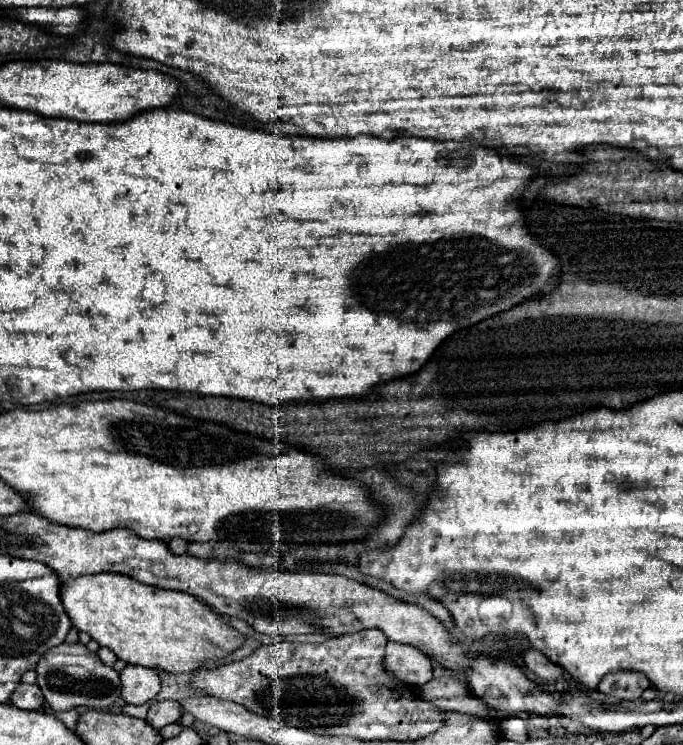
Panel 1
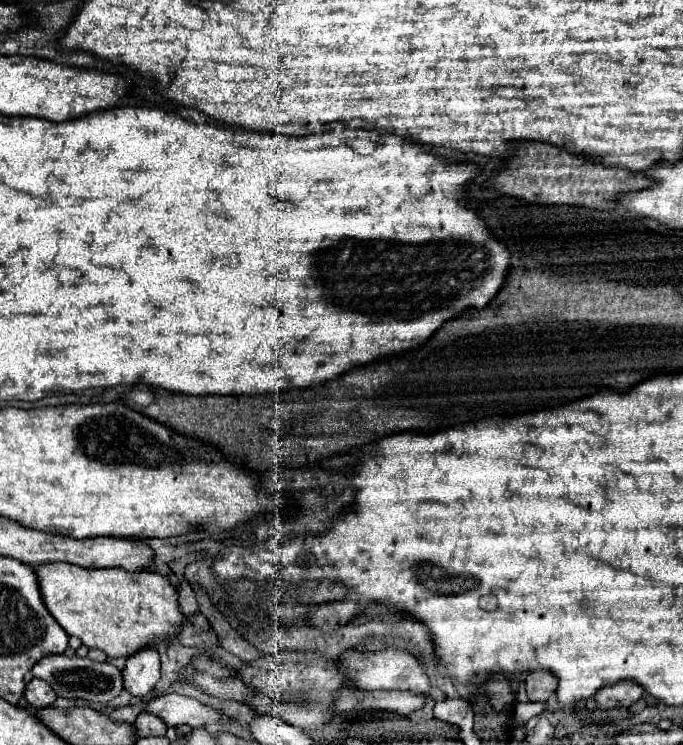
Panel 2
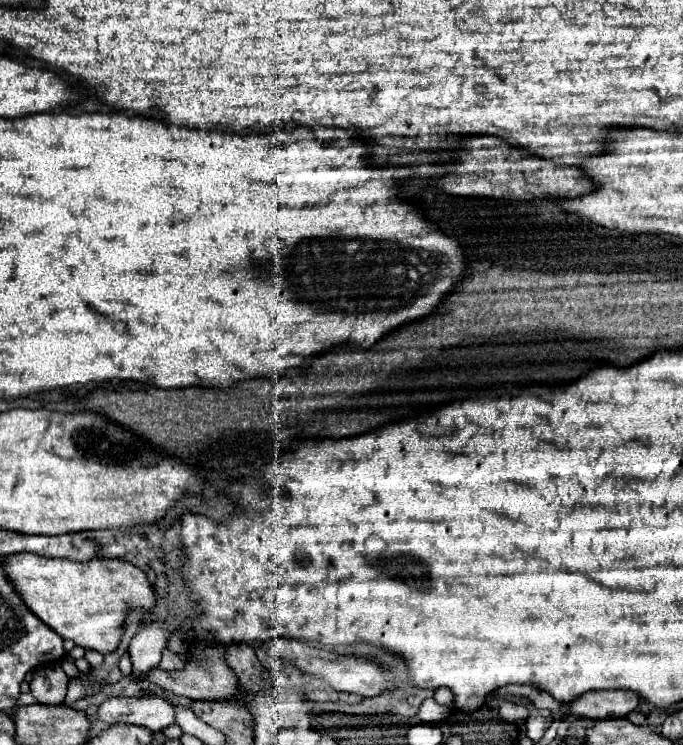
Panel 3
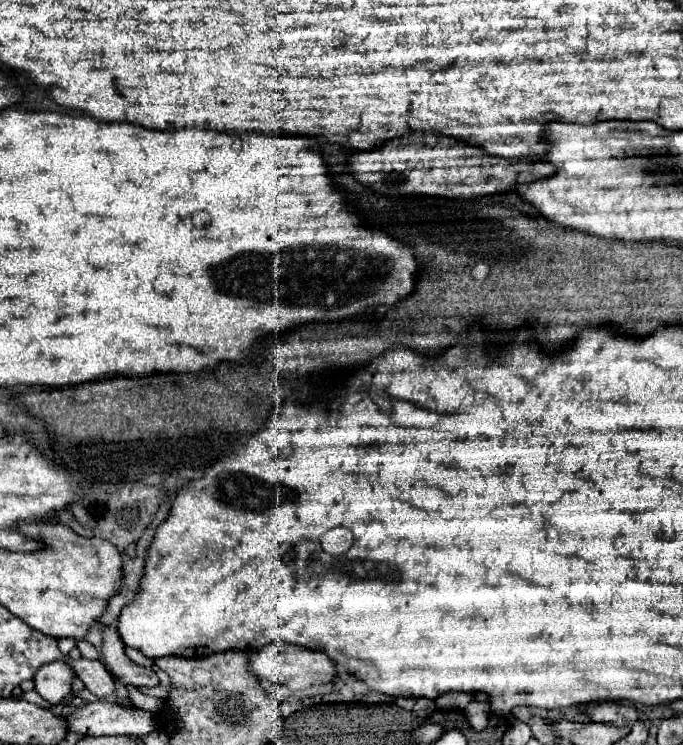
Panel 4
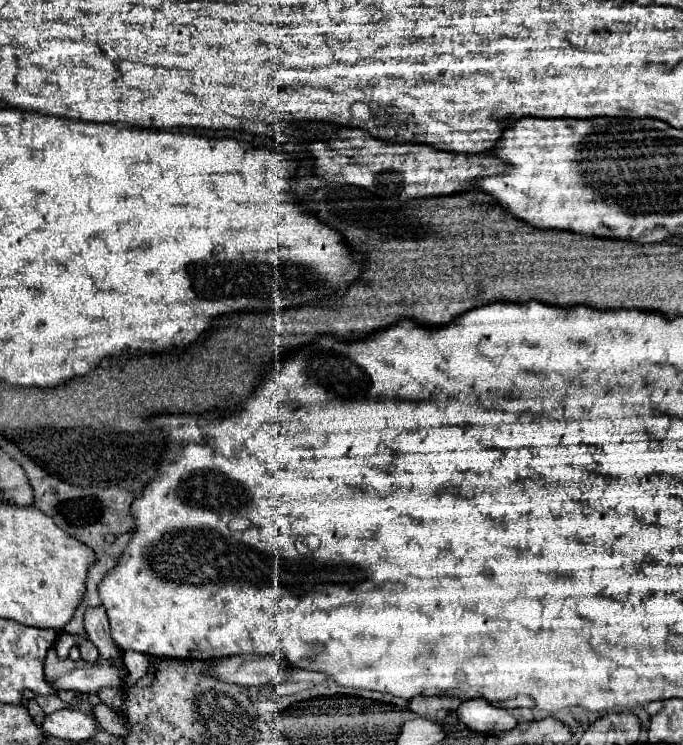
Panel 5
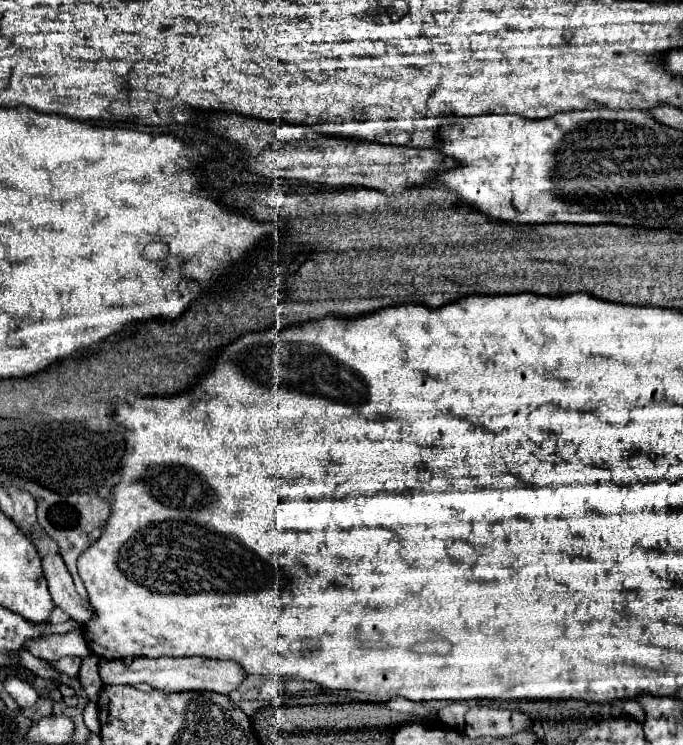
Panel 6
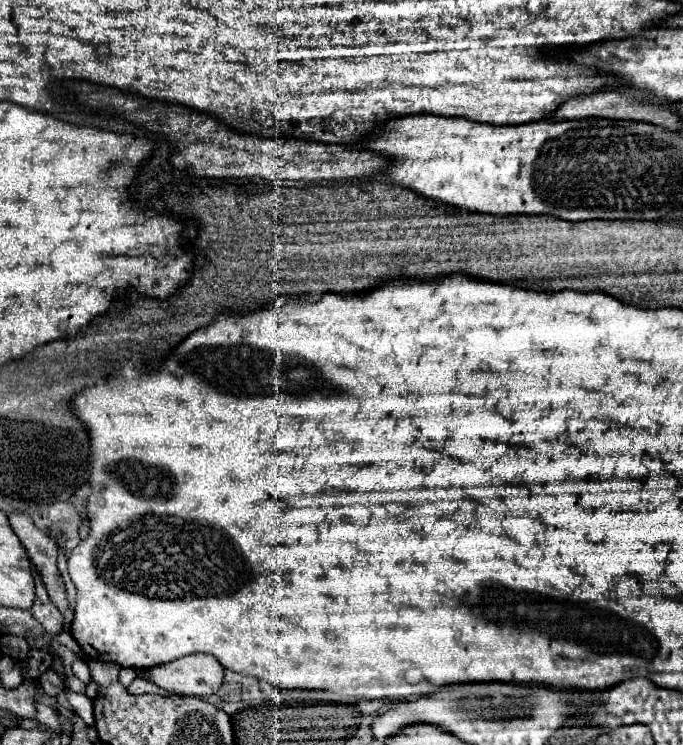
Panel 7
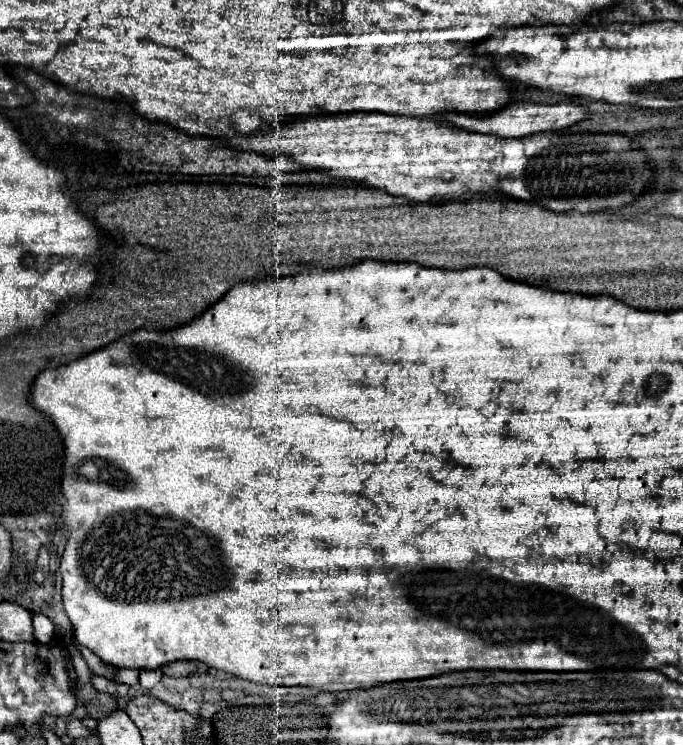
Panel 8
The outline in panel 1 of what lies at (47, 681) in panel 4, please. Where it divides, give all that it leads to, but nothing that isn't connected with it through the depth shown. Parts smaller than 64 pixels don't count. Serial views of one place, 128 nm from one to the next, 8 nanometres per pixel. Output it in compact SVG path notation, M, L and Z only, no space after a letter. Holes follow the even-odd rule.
M20 684L14 690L10 702L24 710L38 710L44 704L44 694L36 684Z

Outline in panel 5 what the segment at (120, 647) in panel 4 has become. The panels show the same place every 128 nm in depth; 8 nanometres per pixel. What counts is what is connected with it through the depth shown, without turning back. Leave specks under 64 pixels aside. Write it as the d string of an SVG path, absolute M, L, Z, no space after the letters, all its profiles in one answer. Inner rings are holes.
M104 606L96 608L86 608L84 612L84 628L88 634L88 640L98 648L102 658L112 658L112 656L122 656L122 652L114 646L112 638L108 636L108 618L104 612Z

